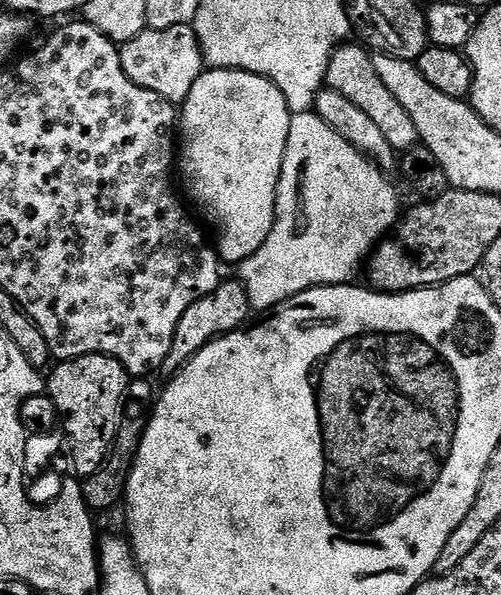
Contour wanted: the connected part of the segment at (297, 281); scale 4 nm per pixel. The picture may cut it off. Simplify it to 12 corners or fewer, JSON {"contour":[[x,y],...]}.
{"contour":[[292,114],[252,311],[341,286],[401,217],[384,170]]}

